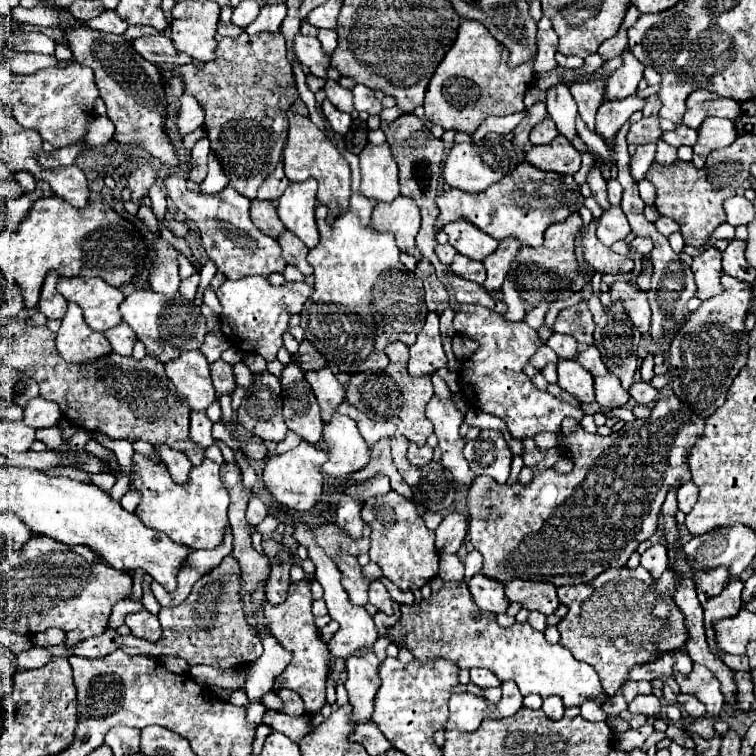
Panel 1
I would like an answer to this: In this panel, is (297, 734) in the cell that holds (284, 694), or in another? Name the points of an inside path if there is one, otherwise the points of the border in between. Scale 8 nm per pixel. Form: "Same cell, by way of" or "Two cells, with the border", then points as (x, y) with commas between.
Two cells, with the border (279, 711), (280, 713), (288, 714), (294, 717), (305, 714)

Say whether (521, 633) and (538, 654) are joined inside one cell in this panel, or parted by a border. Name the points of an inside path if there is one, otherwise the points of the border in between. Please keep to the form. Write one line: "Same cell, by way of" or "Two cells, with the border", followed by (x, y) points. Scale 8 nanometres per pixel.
Same cell, by way of (523, 649)

